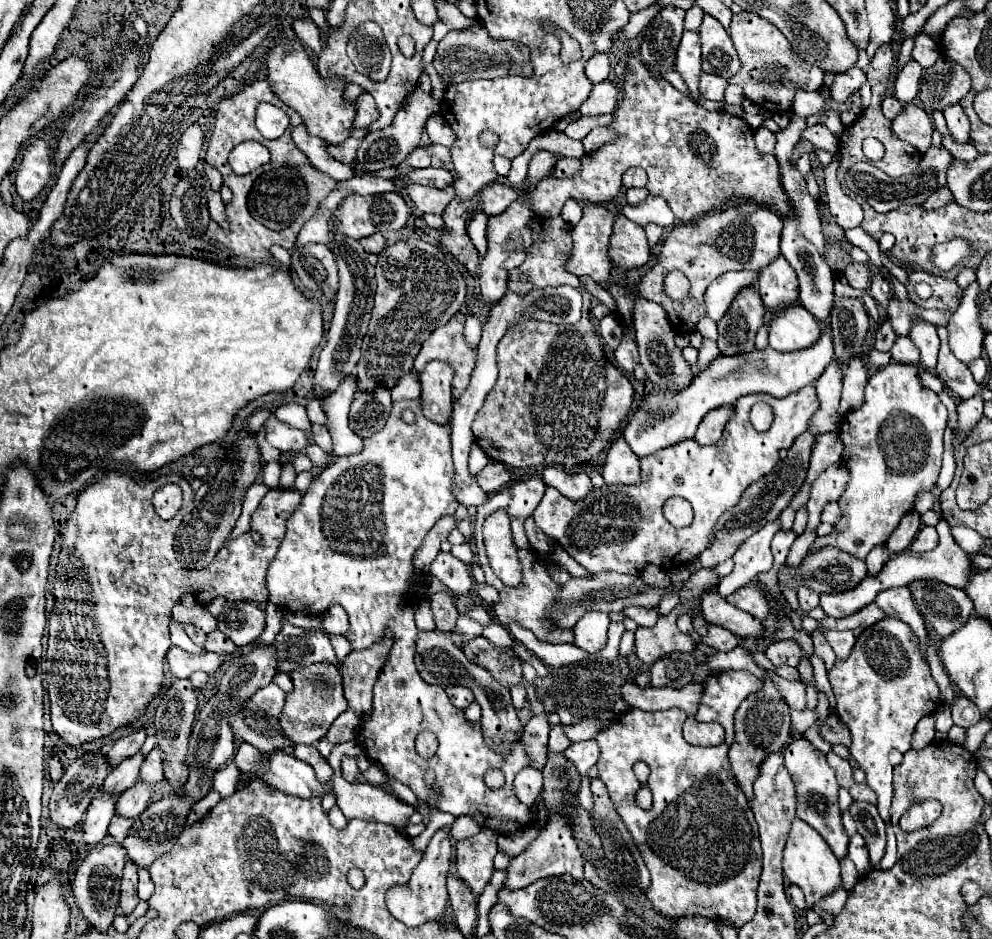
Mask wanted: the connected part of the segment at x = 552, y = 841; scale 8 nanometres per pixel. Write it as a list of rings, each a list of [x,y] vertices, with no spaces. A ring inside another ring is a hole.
[[[559,812],[551,814],[547,818],[547,824],[539,830],[539,836],[515,858],[511,858],[507,870],[507,878],[503,886],[507,890],[519,890],[525,888],[527,884],[533,884],[539,878],[547,876],[561,876],[561,874],[571,874],[575,880],[583,880],[583,856],[577,848],[577,842],[573,838],[573,830],[567,824],[567,818]]]

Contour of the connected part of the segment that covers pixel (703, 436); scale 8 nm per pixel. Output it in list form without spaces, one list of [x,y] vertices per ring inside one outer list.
[[[721,406],[721,408],[711,410],[709,416],[705,416],[697,428],[697,434],[695,434],[697,444],[703,444],[703,446],[715,444],[721,438],[721,432],[723,432],[731,414],[733,414],[731,406]]]

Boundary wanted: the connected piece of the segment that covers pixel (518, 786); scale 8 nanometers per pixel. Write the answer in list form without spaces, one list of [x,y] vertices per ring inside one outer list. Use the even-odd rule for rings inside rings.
[[[523,768],[523,772],[519,772],[513,782],[515,796],[519,798],[519,802],[523,802],[527,806],[531,806],[535,802],[535,798],[543,790],[541,786],[543,786],[543,776],[535,768]]]

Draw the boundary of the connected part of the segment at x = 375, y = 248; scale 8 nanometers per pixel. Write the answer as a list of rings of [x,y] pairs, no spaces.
[[[373,234],[373,236],[367,236],[363,240],[359,240],[365,248],[365,252],[369,254],[379,254],[383,248],[385,248],[385,238],[381,234]]]

